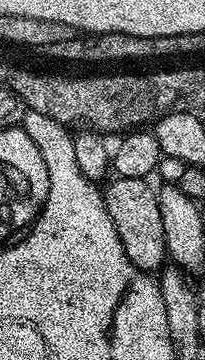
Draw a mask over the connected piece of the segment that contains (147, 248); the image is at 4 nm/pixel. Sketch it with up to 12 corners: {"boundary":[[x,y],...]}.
{"boundary":[[146,179],[105,184],[106,212],[128,261],[167,262],[158,192]]}

